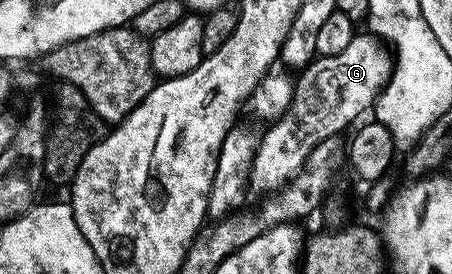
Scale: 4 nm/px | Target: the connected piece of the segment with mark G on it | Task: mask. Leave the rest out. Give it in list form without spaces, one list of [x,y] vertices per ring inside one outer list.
[[[354,34],[351,45],[347,45],[343,53],[320,56],[296,76],[289,108],[270,126],[273,128],[265,137],[260,138],[257,150],[253,152],[247,180],[250,188],[273,193],[284,187],[300,173],[311,149],[315,149],[319,141],[340,136],[344,127],[352,128],[362,118],[360,115],[372,108],[378,93],[389,81],[393,59],[372,34],[364,34]]]

